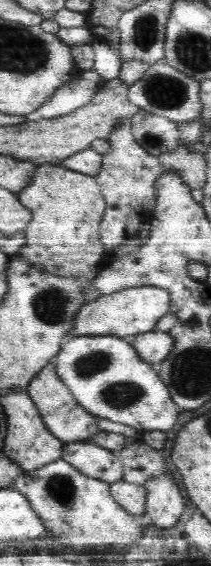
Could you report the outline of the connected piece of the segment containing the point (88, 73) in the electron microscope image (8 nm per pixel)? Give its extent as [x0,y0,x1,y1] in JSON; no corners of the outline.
[25,70,104,121]

